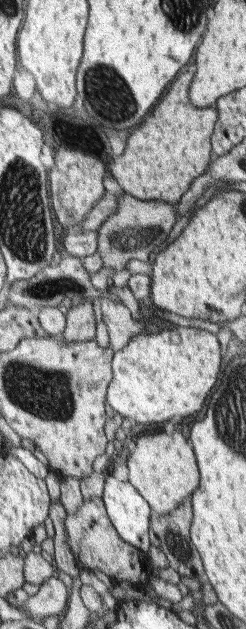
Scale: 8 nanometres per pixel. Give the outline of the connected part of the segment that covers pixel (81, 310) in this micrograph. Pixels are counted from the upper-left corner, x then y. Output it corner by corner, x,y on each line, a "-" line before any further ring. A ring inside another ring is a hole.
89,300
66,311
66,327
58,337
67,342
90,341
96,335
96,315
93,313
93,305

